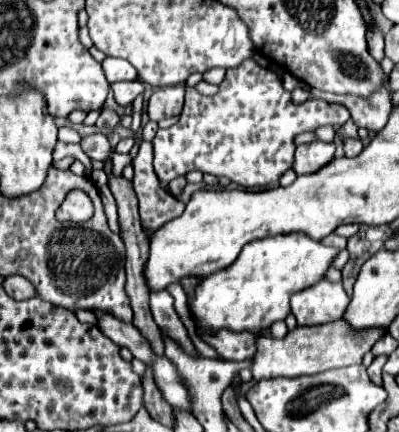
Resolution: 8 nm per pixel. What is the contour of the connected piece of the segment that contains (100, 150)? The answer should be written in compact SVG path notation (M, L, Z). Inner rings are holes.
M101 132L83 138L83 140L81 140L81 146L83 146L85 154L87 154L91 160L101 160L101 162L105 162L105 158L111 158L111 156L113 156L113 150L111 150L111 144L109 144L107 136L101 134Z

